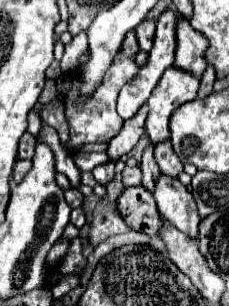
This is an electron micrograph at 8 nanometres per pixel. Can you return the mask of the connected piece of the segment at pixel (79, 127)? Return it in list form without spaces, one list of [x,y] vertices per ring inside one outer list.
[[[119,53],[113,61],[113,65],[109,67],[103,83],[97,87],[95,95],[83,103],[83,105],[75,105],[75,97],[77,97],[77,91],[79,91],[79,85],[73,83],[71,91],[67,93],[65,97],[65,115],[67,115],[67,121],[69,121],[69,129],[71,129],[71,137],[69,137],[69,147],[77,149],[85,143],[109,143],[111,137],[115,137],[119,133],[119,129],[123,127],[123,119],[119,117],[115,105],[117,105],[117,95],[123,87],[123,83],[127,83],[127,79],[131,79],[131,75],[135,75],[137,71],[137,63],[133,61],[133,57],[127,57],[123,53]]]

